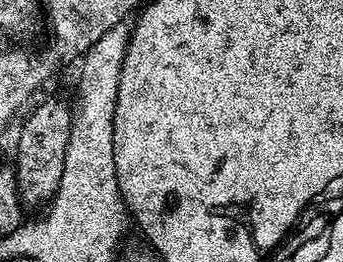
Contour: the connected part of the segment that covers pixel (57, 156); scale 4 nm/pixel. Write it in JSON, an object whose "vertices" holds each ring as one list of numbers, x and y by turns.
{"vertices":[[45,100,25,120,17,136,17,185,22,205,41,204,53,199,53,192,63,176,63,158,71,138,73,108,61,100]]}

